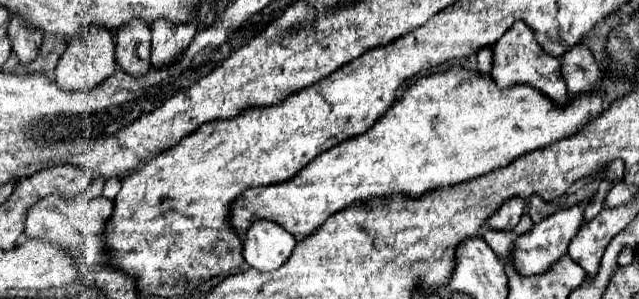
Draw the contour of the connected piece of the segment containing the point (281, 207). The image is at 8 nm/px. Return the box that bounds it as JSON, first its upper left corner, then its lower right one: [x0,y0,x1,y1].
[230,67,606,237]

